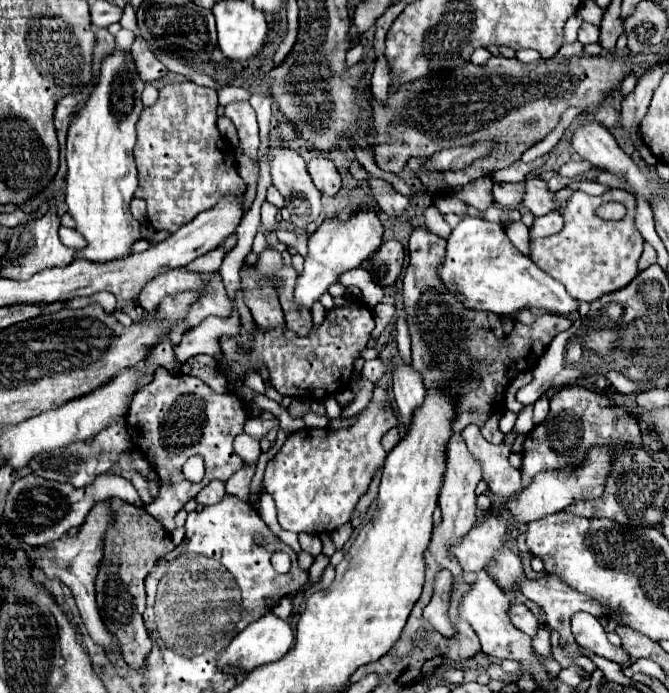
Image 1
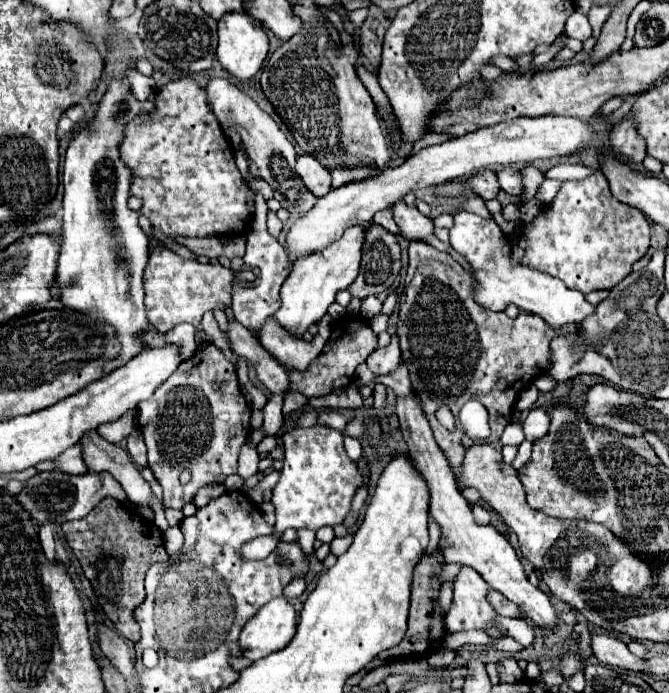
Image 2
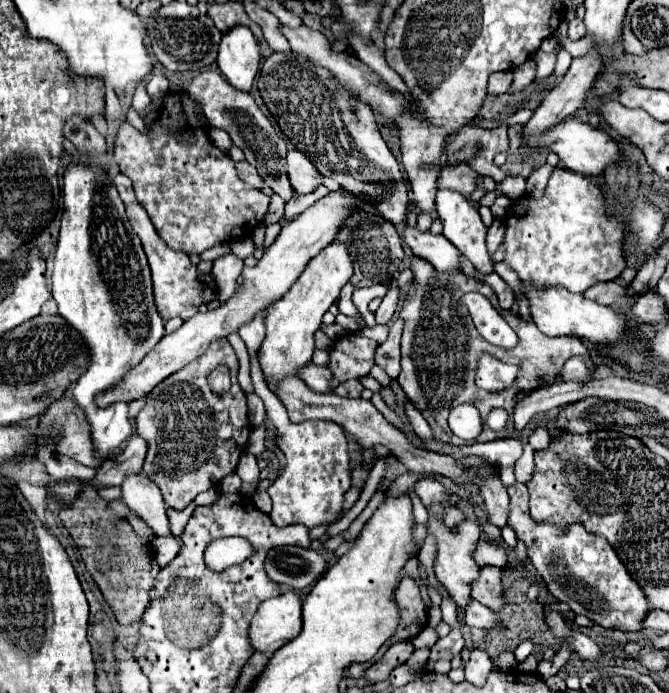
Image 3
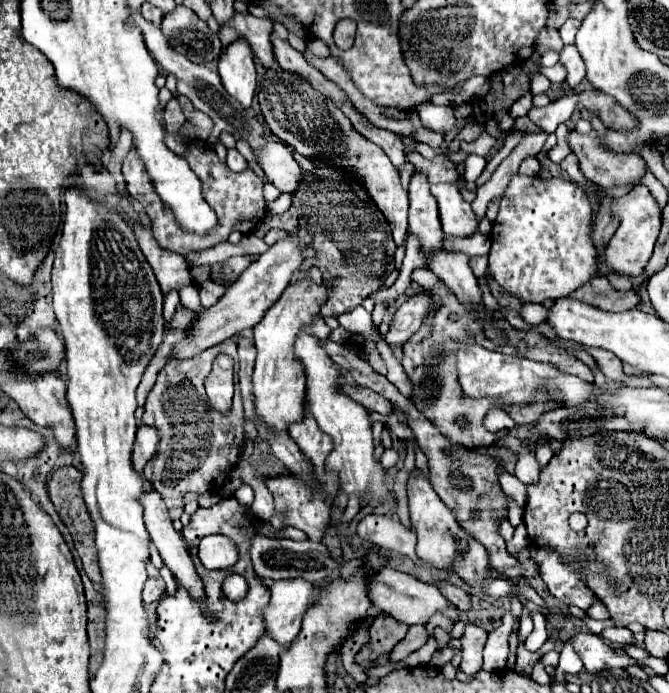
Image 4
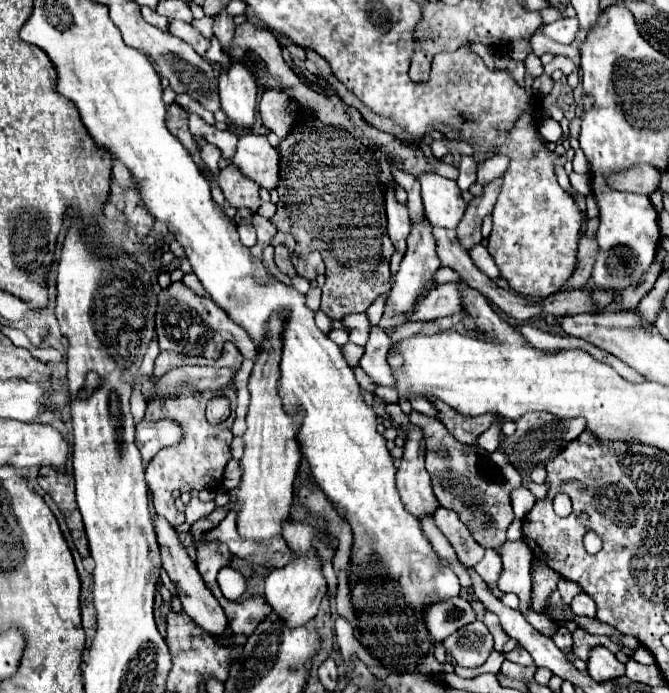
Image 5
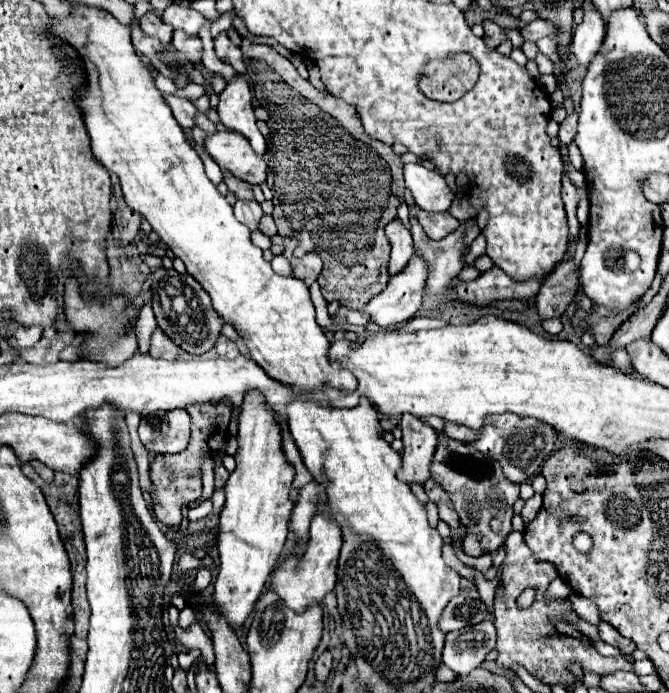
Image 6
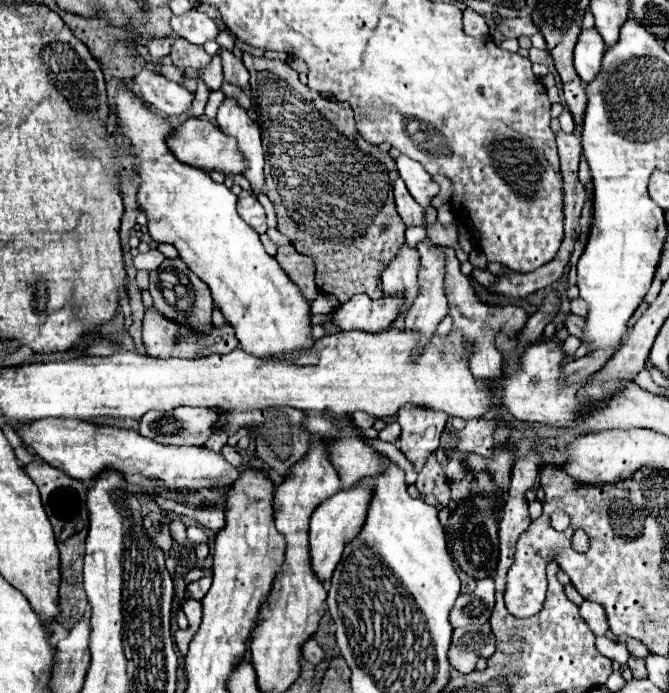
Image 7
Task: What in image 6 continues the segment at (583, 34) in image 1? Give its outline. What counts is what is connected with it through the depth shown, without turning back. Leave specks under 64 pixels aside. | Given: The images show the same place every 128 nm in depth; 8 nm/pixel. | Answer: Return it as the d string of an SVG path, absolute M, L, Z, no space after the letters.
M534 20L534 22L528 22L520 28L520 34L524 40L540 40L544 36L554 36L554 24L548 24L548 20Z

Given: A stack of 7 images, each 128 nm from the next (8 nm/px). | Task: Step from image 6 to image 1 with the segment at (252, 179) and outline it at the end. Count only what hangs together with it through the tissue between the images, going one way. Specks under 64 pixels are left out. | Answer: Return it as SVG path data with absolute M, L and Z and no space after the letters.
M312 158L308 162L308 174L310 174L314 186L324 196L336 196L338 190L342 188L342 176L338 174L334 162L328 158Z

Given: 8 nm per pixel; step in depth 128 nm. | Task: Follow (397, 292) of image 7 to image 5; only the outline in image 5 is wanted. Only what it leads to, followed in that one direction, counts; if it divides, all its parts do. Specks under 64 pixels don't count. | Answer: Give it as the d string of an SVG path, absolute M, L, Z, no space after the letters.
M388 192L388 196L386 196L386 214L388 214L388 236L390 236L395 248L390 259L390 271L391 274L396 274L404 257L404 252L406 252L406 238L410 234L412 224L408 220L406 206L398 204L394 192Z

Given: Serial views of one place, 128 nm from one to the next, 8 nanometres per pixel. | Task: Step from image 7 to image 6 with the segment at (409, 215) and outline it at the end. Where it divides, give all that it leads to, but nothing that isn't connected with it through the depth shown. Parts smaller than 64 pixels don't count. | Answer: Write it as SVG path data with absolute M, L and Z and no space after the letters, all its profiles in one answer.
M404 190L404 204L416 214L420 226L424 228L424 232L428 234L428 238L432 240L442 240L444 236L448 236L450 232L454 232L460 226L460 220L456 220L452 214L448 212L426 212L422 208L418 208L418 204L414 202L410 190Z

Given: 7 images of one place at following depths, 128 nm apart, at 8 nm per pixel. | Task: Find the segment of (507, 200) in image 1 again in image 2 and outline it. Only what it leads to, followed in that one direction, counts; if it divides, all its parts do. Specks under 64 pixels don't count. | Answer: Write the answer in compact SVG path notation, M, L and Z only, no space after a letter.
M484 170L484 172L478 172L478 174L472 174L464 180L464 184L480 198L484 200L490 200L490 198L496 198L496 194L500 192L500 186L496 184L496 176L494 172L490 170Z

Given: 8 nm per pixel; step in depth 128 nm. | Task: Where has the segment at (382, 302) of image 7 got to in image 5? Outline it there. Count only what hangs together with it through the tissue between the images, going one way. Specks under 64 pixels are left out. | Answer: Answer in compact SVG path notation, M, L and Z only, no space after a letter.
M424 220L422 224L412 226L412 232L408 236L408 250L404 254L404 260L394 278L392 288L386 294L386 310L392 310L394 314L402 316L412 312L424 290L428 290L434 284L434 274L438 268L440 268L440 258L436 256L436 242L432 240L432 226L428 224L428 220Z

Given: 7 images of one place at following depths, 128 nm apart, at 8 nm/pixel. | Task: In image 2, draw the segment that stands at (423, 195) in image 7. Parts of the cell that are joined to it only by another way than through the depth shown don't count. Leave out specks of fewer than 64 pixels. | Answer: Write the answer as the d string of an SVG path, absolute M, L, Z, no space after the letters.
M452 210L452 216L454 216L454 226L450 228L450 246L472 264L474 268L472 276L478 284L474 298L482 306L490 310L504 310L508 304L516 304L520 310L540 316L550 328L562 328L566 324L582 324L588 316L594 314L596 306L590 304L582 292L570 290L562 280L536 272L534 268L512 264L506 236L494 220L484 220L466 210Z

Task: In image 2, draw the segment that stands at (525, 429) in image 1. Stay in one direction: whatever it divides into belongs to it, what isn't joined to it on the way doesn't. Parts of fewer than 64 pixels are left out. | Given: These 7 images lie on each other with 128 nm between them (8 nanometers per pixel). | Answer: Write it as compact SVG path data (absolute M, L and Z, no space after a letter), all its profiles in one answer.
M510 424L502 438L500 438L502 446L520 446L524 442L524 432L522 432L522 426L520 424Z

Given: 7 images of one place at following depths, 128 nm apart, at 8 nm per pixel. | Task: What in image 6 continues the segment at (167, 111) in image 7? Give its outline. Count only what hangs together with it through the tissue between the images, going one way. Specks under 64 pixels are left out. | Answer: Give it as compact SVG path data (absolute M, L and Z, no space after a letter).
M164 94L164 100L166 104L172 108L172 114L174 118L178 120L178 124L182 128L192 128L194 126L194 114L196 114L196 108L190 100L186 98L178 98L174 94Z

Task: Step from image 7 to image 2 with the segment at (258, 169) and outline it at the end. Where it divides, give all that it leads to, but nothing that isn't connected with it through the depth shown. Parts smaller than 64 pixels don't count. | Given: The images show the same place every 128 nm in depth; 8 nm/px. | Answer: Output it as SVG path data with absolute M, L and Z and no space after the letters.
M230 12L228 16L222 16L218 20L218 48L216 56L224 70L228 70L238 80L250 80L262 66L264 58L268 54L268 36L264 28L250 24L246 14Z

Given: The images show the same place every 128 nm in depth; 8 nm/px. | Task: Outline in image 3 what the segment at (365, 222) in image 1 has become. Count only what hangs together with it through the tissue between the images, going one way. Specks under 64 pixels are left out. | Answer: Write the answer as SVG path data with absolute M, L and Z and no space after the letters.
M332 242L318 256L314 256L300 278L292 284L292 288L268 308L264 318L266 336L262 340L258 360L262 374L270 386L280 386L280 382L288 376L298 376L300 368L304 368L314 352L314 332L322 324L324 312L338 300L342 286L352 276L352 260L348 250L340 242Z

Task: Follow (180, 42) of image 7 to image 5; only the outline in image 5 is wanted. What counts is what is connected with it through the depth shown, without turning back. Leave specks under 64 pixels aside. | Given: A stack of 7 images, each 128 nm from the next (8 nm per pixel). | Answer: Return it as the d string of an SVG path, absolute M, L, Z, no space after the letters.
M172 20L170 22L170 34L188 42L200 56L204 56L204 52L210 48L210 40L206 40L196 28L192 28L192 24L184 24L180 20Z

